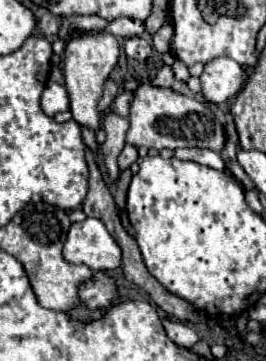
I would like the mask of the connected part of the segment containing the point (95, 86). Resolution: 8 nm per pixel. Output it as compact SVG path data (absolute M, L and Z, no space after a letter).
M82 35L80 39L70 39L64 49L64 79L66 79L66 91L70 97L70 111L76 123L82 127L100 129L100 113L98 113L98 101L102 97L102 85L108 79L110 71L118 63L118 41L114 35Z

